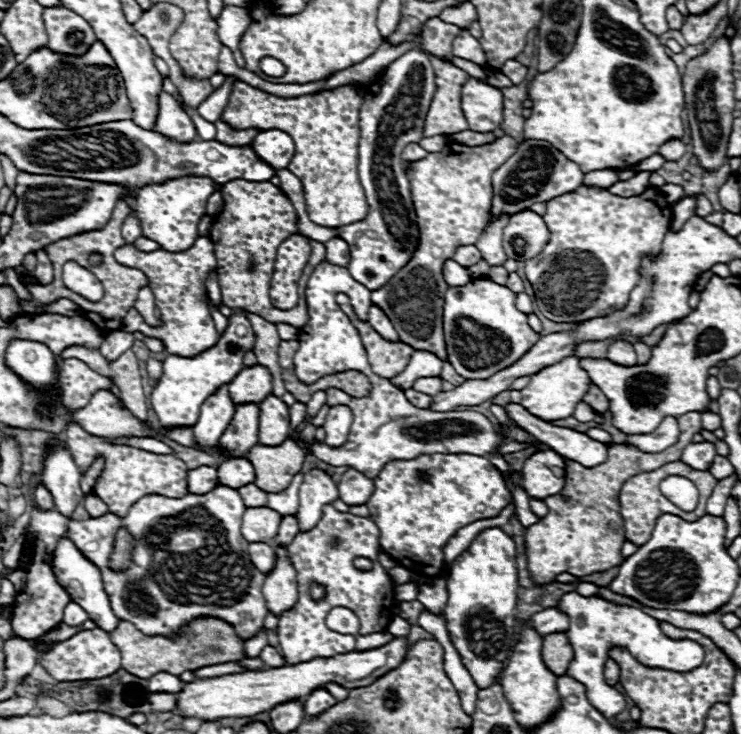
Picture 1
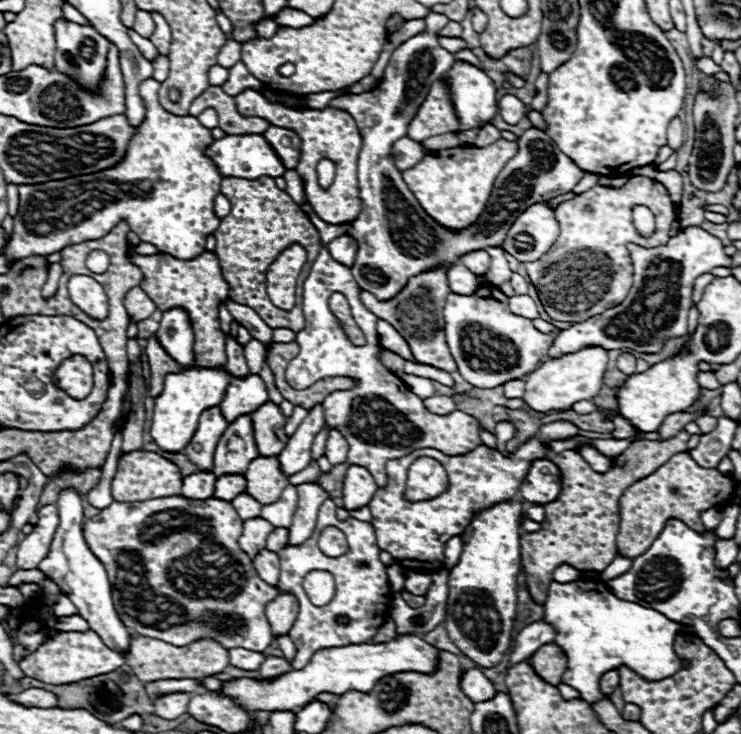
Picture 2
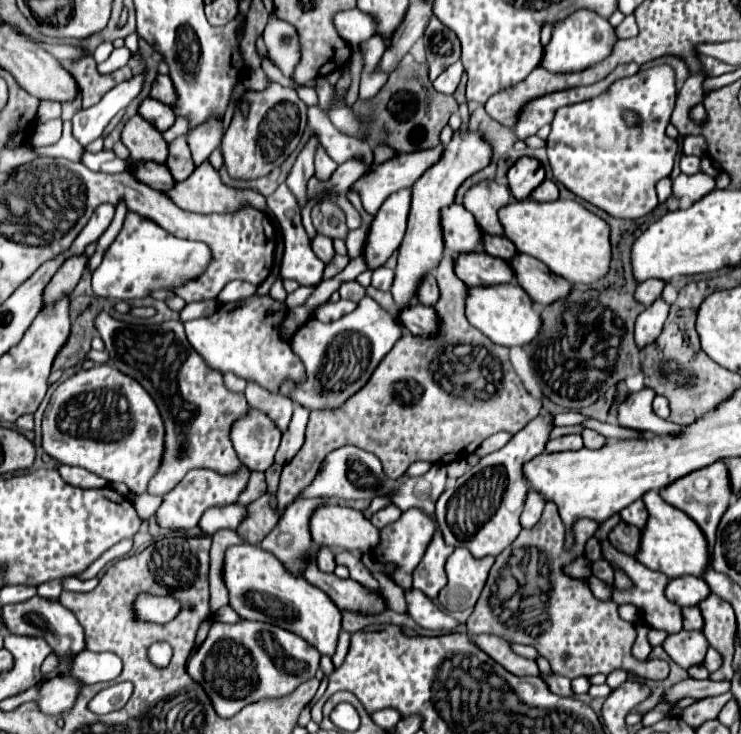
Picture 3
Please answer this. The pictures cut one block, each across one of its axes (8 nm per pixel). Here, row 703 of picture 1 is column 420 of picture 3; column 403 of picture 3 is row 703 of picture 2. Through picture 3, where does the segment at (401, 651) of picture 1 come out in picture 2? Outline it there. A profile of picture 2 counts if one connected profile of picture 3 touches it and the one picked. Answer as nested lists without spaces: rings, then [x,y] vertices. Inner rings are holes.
[[[400,634],[394,640],[384,642],[384,644],[356,644],[356,646],[318,650],[302,670],[292,670],[270,682],[256,682],[256,680],[248,680],[248,678],[224,682],[224,688],[220,692],[234,696],[250,712],[254,712],[254,710],[298,712],[308,702],[312,702],[314,696],[320,692],[332,692],[338,696],[348,690],[368,692],[380,678],[384,678],[388,674],[396,674],[396,672],[432,674],[438,670],[438,654],[440,654],[440,650],[436,646],[424,642],[422,638]]]

